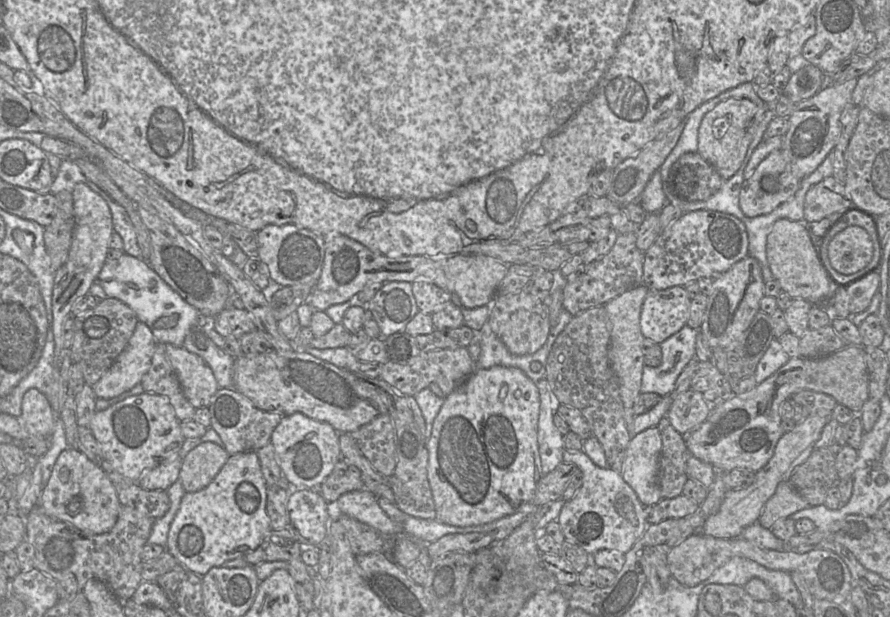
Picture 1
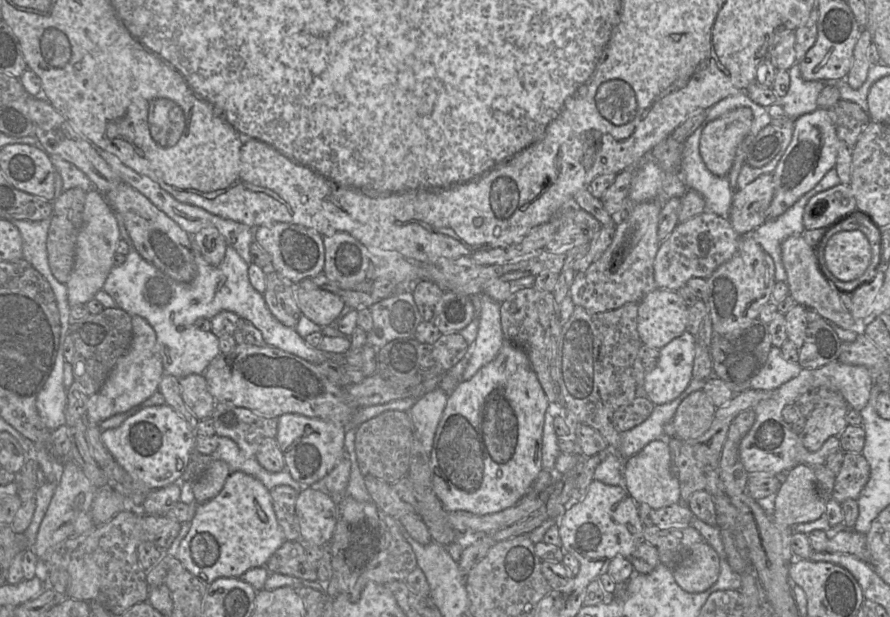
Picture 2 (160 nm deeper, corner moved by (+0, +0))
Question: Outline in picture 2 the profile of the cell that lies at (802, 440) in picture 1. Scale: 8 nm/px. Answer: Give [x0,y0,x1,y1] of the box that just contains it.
[799,405,849,452]

